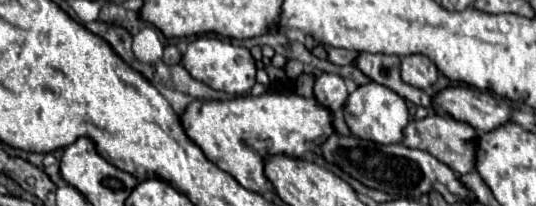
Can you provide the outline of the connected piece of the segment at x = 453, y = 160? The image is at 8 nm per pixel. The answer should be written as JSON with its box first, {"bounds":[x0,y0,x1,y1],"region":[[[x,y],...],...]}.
{"bounds":[403,114,477,174],"region":[[[429,114],[423,120],[411,120],[403,130],[403,146],[429,152],[439,162],[451,166],[457,174],[467,174],[475,168],[475,138],[477,132],[469,124],[439,114]]]}

